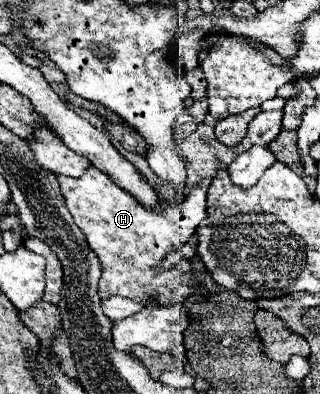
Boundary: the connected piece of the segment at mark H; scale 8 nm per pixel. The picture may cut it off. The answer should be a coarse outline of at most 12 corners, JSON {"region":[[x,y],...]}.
{"region":[[98,168],[58,176],[102,264],[101,299],[190,296],[188,262],[156,266],[206,218],[210,178],[146,208]]}

